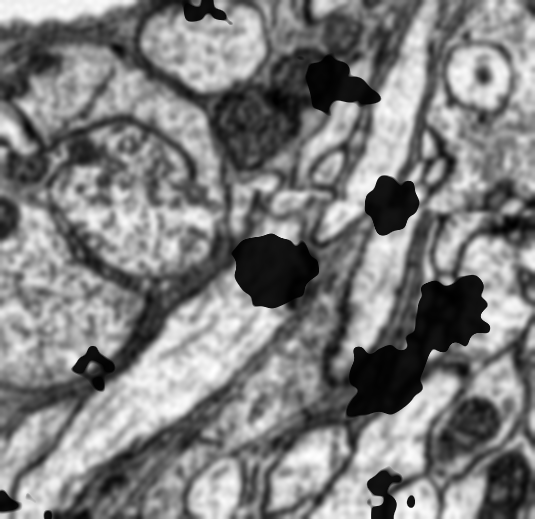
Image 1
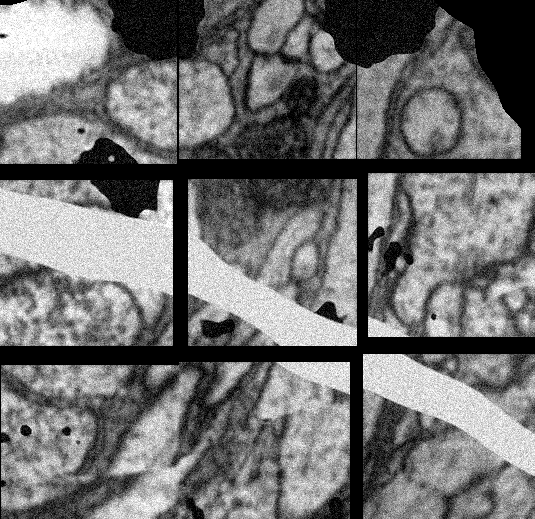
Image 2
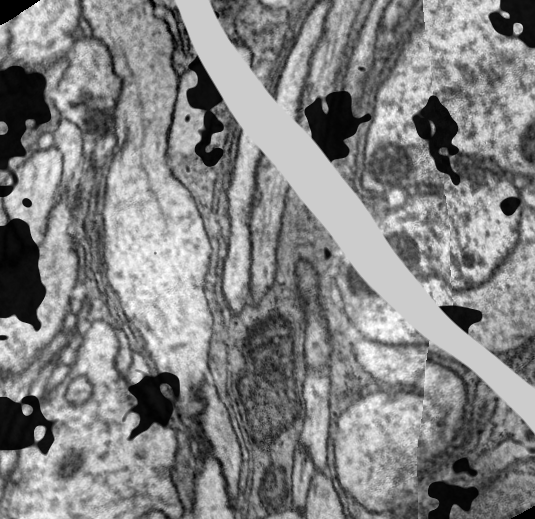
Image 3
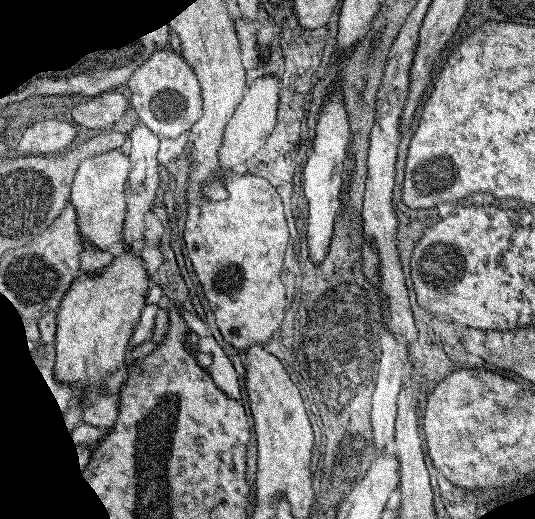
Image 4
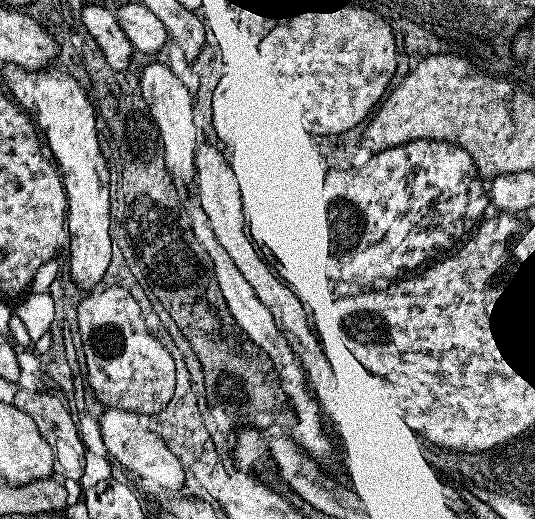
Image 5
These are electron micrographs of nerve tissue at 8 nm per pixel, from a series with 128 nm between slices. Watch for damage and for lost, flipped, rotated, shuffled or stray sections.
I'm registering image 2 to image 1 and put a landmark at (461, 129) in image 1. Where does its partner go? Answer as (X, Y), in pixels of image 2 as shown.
(445, 184)

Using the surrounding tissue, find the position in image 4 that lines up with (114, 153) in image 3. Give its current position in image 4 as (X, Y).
(192, 133)

